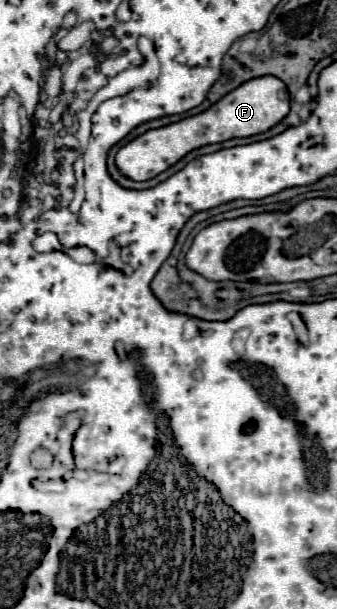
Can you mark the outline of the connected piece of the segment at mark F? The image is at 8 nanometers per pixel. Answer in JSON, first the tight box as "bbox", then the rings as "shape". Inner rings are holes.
{"bbox":[115,76,289,182],"shape":[[[275,76],[253,78],[241,84],[239,88],[235,88],[233,92],[229,92],[227,96],[223,96],[209,110],[137,136],[117,152],[115,164],[119,172],[131,180],[137,182],[151,180],[159,176],[163,170],[167,170],[169,166],[173,166],[175,162],[179,162],[185,154],[189,154],[195,148],[201,148],[205,144],[225,142],[229,138],[247,138],[247,136],[267,132],[269,128],[279,124],[287,114],[289,114],[287,86]]]}

